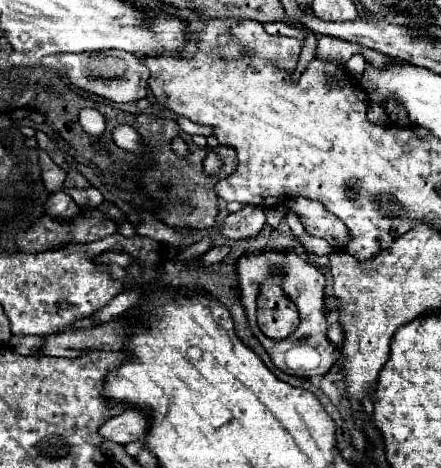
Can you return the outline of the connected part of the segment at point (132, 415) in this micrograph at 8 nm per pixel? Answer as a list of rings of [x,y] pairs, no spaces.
[[[126,409],[122,415],[108,419],[100,427],[100,435],[121,445],[142,441],[146,435],[146,413],[140,409]]]

